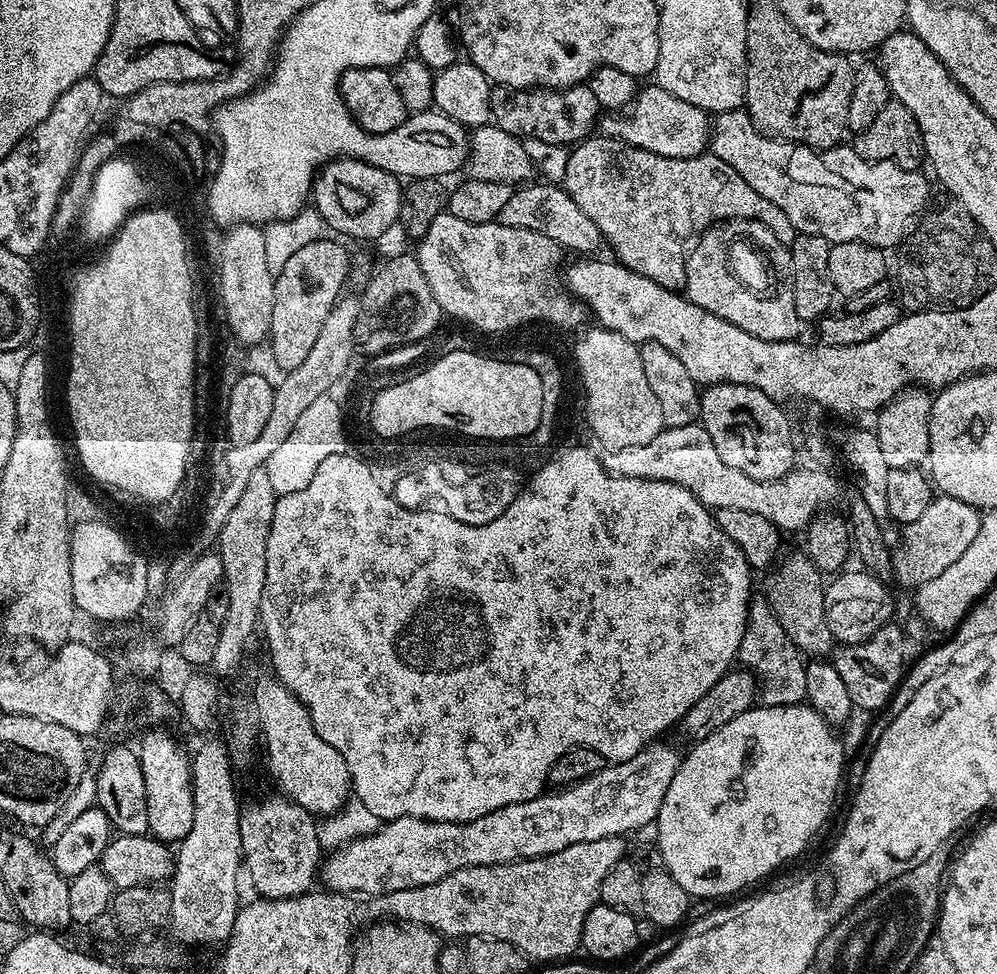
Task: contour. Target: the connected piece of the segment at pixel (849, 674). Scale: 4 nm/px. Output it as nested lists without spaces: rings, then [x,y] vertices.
[[[890,622],[882,626],[882,630],[878,630],[878,634],[874,634],[866,642],[839,645],[833,651],[830,663],[834,670],[838,670],[853,705],[859,711],[861,708],[862,711],[868,712],[867,714],[875,714],[886,707],[899,688],[900,681],[904,679],[904,632],[896,622]]]

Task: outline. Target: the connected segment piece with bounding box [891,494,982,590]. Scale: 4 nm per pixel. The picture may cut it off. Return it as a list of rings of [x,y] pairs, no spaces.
[[[937,495],[919,518],[903,525],[904,541],[891,557],[895,582],[905,584],[909,590],[915,590],[930,579],[936,578],[969,549],[978,535],[981,517],[981,513],[974,506],[958,502],[958,498]]]

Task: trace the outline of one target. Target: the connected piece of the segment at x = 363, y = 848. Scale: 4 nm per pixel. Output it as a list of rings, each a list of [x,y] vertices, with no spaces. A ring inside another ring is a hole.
[[[653,742],[645,746],[629,760],[609,763],[598,774],[586,778],[581,783],[563,787],[557,791],[560,792],[558,794],[544,792],[534,799],[524,803],[512,803],[468,823],[444,823],[441,820],[426,820],[418,816],[389,820],[381,825],[378,831],[352,840],[348,845],[341,845],[329,855],[329,859],[325,859],[322,866],[325,887],[334,894],[384,895],[387,892],[429,885],[448,877],[455,870],[474,865],[506,864],[514,860],[532,859],[556,853],[566,846],[577,845],[578,842],[624,836],[630,831],[638,832],[642,826],[655,823],[666,790],[674,774],[678,774],[682,759],[679,751],[676,753],[670,745],[660,743],[664,742]]]

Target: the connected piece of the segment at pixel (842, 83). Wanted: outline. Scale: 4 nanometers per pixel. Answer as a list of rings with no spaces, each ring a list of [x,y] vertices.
[[[768,2],[768,4],[753,3],[749,7],[748,21],[746,22],[746,54],[748,55],[748,67],[744,69],[744,104],[757,132],[760,132],[763,136],[769,136],[771,140],[786,140],[793,144],[805,144],[807,148],[817,150],[835,148],[843,141],[840,139],[843,138],[844,132],[846,133],[848,111],[850,110],[850,94],[854,90],[854,82],[852,81],[854,64],[848,61],[851,59],[847,55],[838,52],[827,52],[810,42],[806,42],[806,38],[802,38],[802,34],[798,34],[798,30],[794,30],[794,26],[788,21],[786,14],[782,14],[782,10],[774,2]]]

